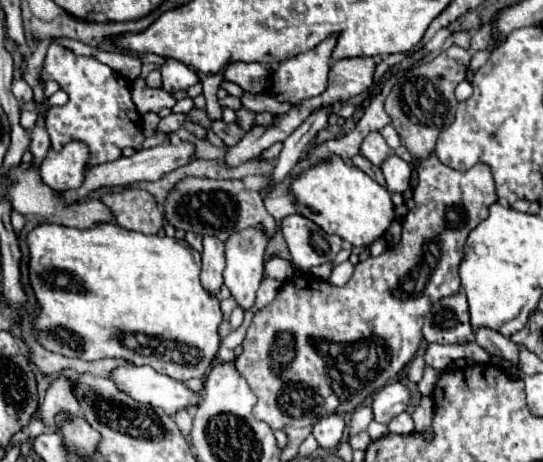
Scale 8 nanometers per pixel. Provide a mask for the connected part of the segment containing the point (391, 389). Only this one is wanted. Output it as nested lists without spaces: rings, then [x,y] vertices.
[[[402,382],[388,384],[382,390],[378,390],[374,396],[374,402],[372,402],[374,420],[380,424],[388,424],[394,416],[404,412],[410,402],[412,402],[412,392],[408,390],[406,384]]]

